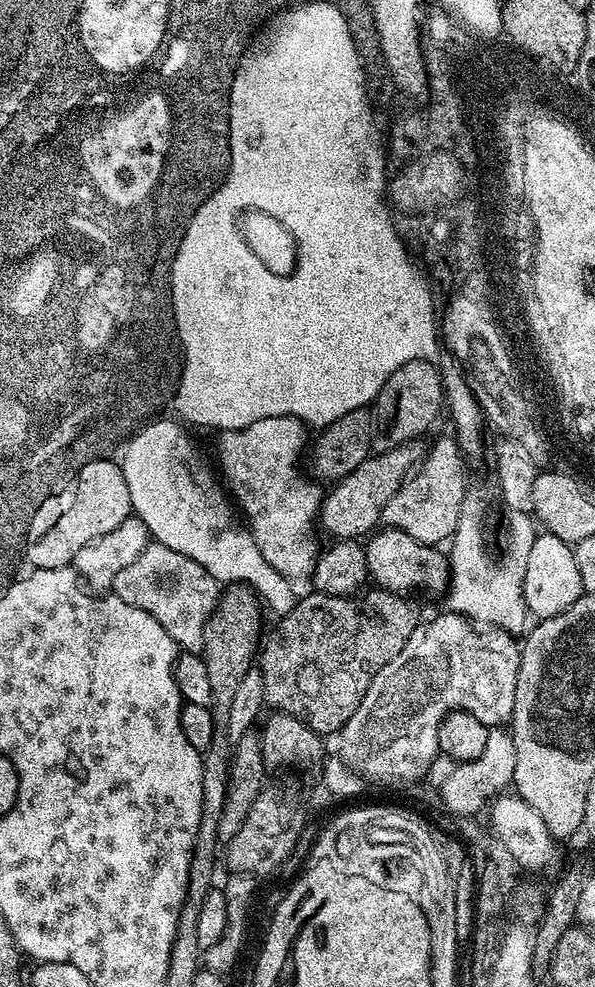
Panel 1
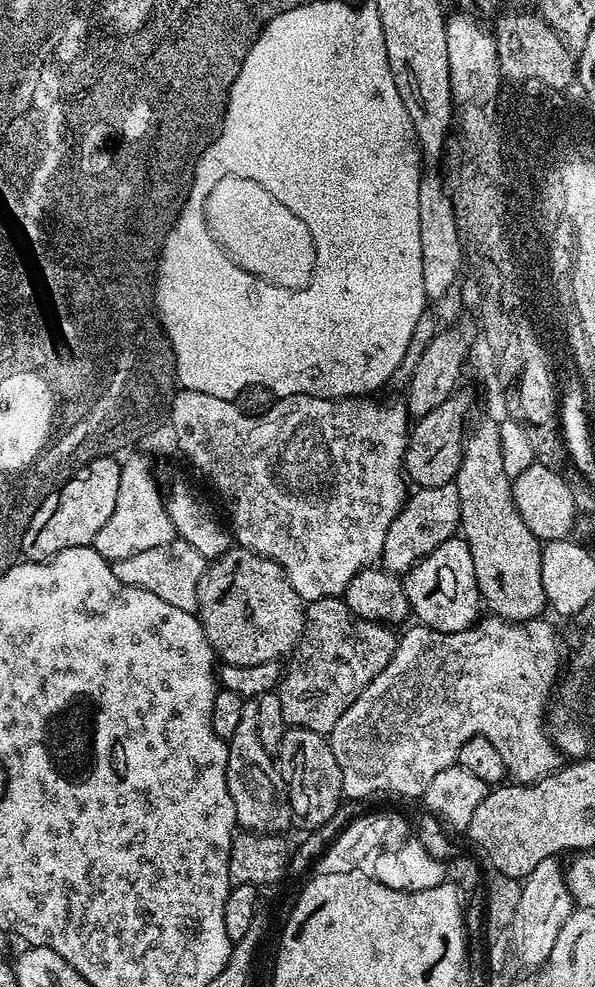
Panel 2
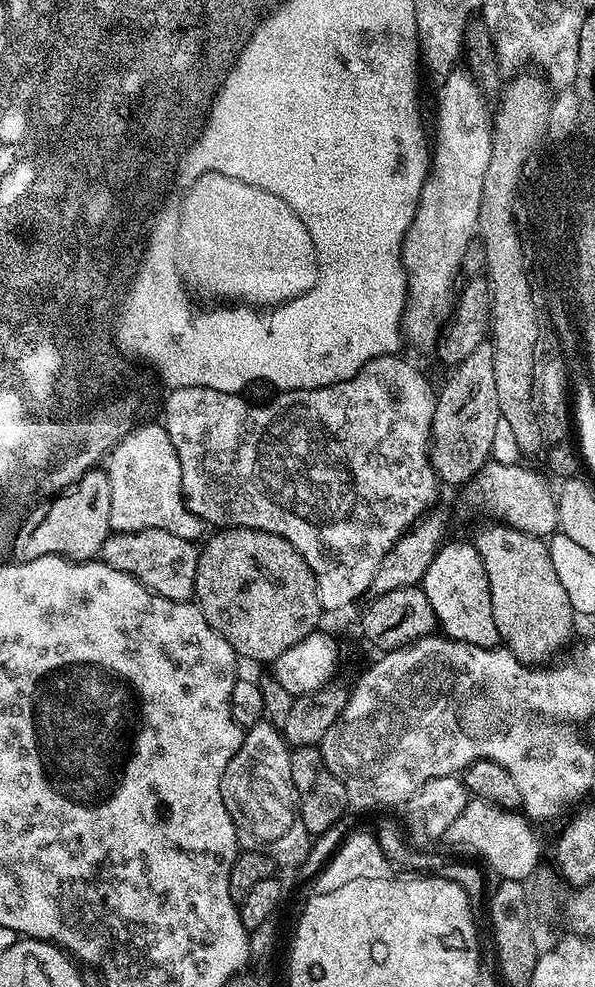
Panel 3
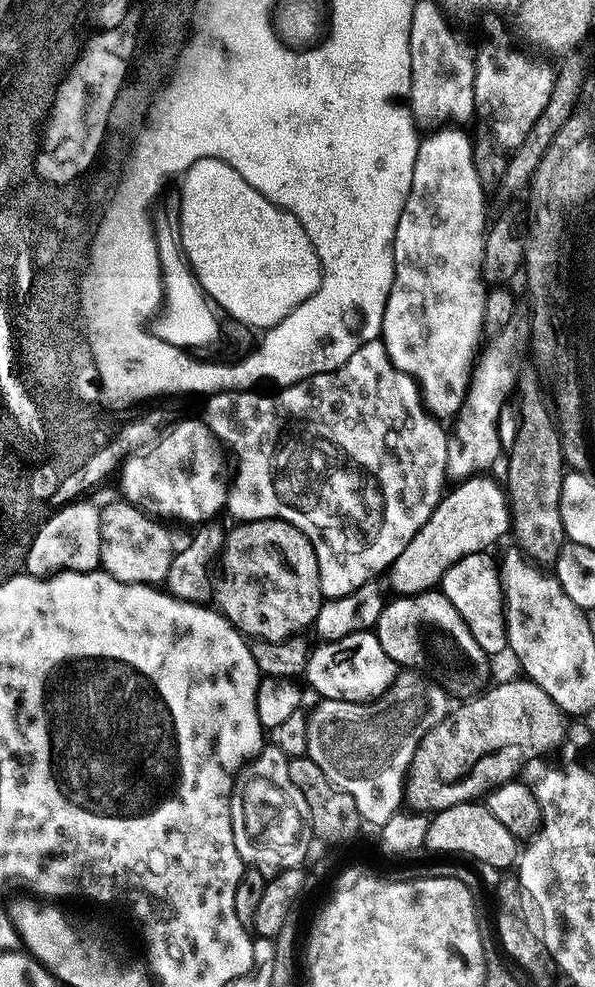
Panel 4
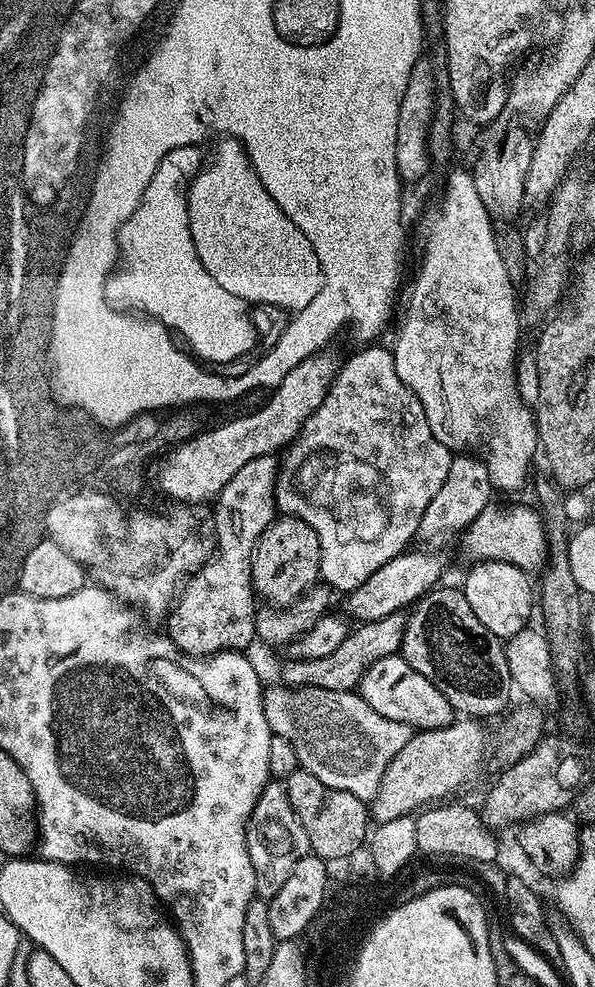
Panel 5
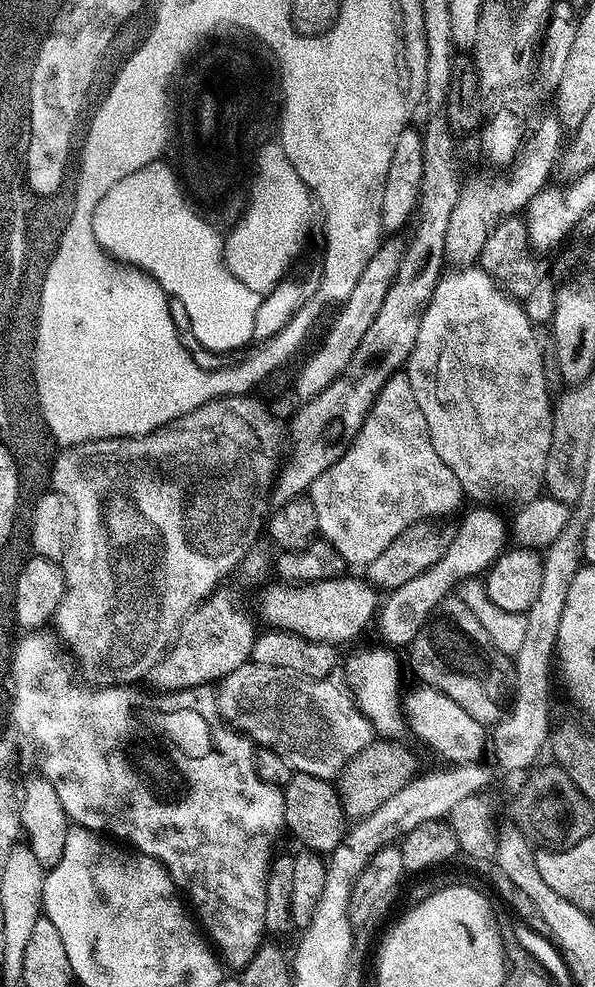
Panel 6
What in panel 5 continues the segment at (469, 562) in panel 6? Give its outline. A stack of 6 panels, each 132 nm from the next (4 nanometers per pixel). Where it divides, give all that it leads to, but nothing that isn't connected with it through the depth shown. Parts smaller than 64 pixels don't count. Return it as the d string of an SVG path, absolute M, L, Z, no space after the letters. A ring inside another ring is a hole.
M498 500L489 502L486 507L479 511L478 517L474 518L474 522L468 524L461 535L463 536L462 550L470 558L469 561L506 561L529 574L541 571L547 563L548 538L545 534L541 513L535 507L532 508L524 504L500 503ZM398 611L387 615L386 618L365 621L351 629L345 641L333 653L314 659L289 659L282 668L283 683L289 687L353 691L359 685L366 668L378 658L393 656L399 651L405 634L406 620L407 615Z

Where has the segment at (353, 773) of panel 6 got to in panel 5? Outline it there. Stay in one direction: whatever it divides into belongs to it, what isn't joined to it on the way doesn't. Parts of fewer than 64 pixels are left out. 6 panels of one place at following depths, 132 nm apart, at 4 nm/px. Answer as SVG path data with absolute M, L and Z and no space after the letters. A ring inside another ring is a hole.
M456 718L445 728L425 728L417 731L394 754L390 766L386 766L386 774L382 774L382 782L378 786L378 794L370 801L370 816L376 824L394 822L394 818L412 816L417 810L425 806L435 805L443 801L451 792L459 790L463 784L468 784L480 772L480 767L484 764L484 755L488 752L488 736L484 733L484 728L479 719L476 718Z

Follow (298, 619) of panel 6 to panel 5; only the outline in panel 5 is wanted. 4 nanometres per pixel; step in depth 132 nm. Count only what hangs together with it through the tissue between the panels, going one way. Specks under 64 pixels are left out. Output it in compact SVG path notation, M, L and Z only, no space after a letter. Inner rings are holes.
M412 551L401 552L399 556L395 556L393 560L386 562L378 570L374 570L374 574L370 574L370 578L362 582L362 586L347 593L349 612L347 615L353 621L365 622L382 619L394 612L407 609L415 605L424 593L432 591L441 583L440 575L444 572L443 558L436 552Z

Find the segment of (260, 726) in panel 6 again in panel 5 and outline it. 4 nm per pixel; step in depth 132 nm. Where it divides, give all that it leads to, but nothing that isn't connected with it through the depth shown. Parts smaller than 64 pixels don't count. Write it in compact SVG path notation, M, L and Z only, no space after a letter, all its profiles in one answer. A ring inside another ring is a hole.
M309 687L264 688L264 713L266 722L273 733L286 738L294 746L300 767L305 768L318 782L326 782L334 790L346 790L360 800L370 802L378 794L378 786L382 782L382 774L386 774L386 766L410 742L414 729L408 724L394 722L390 718L382 718L378 710L374 710L355 691L339 692Z

